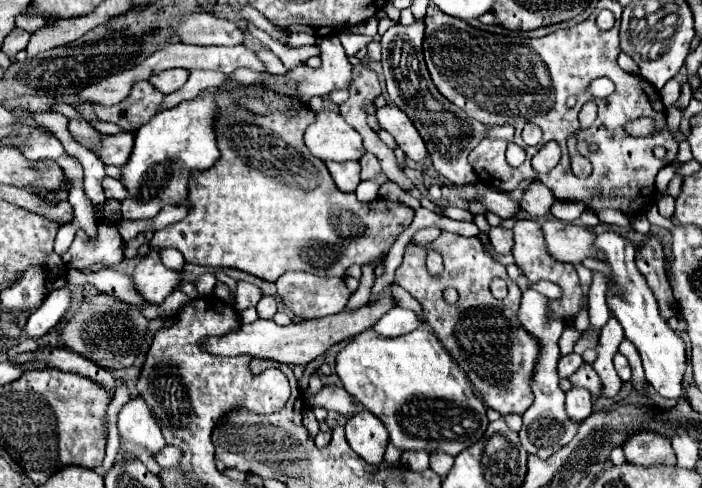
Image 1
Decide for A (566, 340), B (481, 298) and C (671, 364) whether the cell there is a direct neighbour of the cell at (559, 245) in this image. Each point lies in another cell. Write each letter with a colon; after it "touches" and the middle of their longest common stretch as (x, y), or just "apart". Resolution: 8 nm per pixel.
A: touches (576, 328)
B: apart
C: touches (596, 249)

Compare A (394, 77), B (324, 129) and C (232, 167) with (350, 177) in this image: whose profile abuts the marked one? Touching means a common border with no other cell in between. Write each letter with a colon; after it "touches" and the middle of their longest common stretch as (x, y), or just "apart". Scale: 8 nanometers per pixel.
A: apart
B: touches (342, 160)
C: touches (335, 182)

